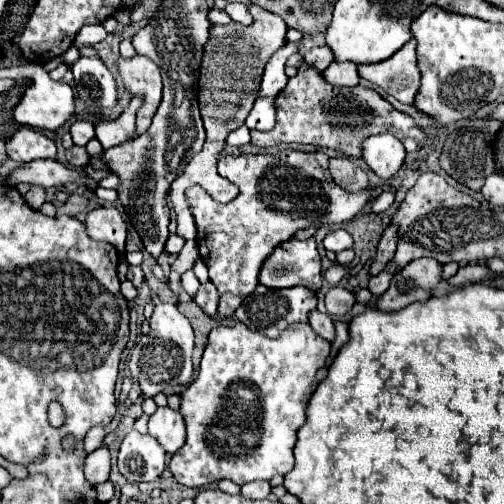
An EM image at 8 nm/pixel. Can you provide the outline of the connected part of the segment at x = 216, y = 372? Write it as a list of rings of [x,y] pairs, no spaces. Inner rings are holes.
[[[234,324],[234,326],[216,326],[212,328],[210,336],[208,336],[208,344],[206,344],[206,350],[204,350],[204,356],[202,356],[202,362],[200,362],[200,370],[198,370],[198,376],[192,380],[190,386],[184,388],[184,392],[180,394],[182,396],[182,406],[180,406],[180,414],[184,416],[184,422],[186,422],[186,430],[188,430],[188,436],[186,436],[186,444],[170,458],[170,472],[172,476],[184,484],[184,486],[204,486],[204,484],[210,484],[210,482],[218,482],[218,480],[224,480],[224,478],[230,478],[232,482],[236,484],[246,484],[246,482],[252,482],[252,480],[272,480],[274,476],[278,474],[288,474],[292,468],[294,468],[294,444],[296,444],[296,432],[298,428],[306,422],[306,408],[308,408],[308,390],[310,386],[314,384],[316,380],[316,372],[320,366],[326,364],[326,358],[330,354],[330,342],[324,340],[322,336],[318,336],[310,324],[292,324],[288,326],[276,340],[272,338],[264,338],[260,336],[260,332],[250,332],[244,324]]]

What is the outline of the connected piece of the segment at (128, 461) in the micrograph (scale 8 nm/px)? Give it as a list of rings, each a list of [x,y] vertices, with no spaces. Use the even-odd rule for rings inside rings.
[[[136,430],[124,436],[118,454],[118,470],[128,482],[154,482],[160,478],[164,468],[166,450],[154,436],[140,434]]]

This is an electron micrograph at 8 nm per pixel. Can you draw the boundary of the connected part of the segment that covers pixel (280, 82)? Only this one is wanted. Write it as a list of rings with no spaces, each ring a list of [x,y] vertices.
[[[288,42],[284,44],[266,64],[262,84],[260,84],[260,96],[276,96],[288,82],[288,76],[284,74],[284,62],[290,54],[298,52],[300,42]]]

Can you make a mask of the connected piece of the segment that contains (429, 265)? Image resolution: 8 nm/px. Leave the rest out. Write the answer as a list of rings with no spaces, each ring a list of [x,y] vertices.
[[[418,258],[404,266],[390,282],[390,288],[378,298],[376,308],[396,312],[410,302],[426,302],[432,290],[442,282],[442,264],[432,258]]]

